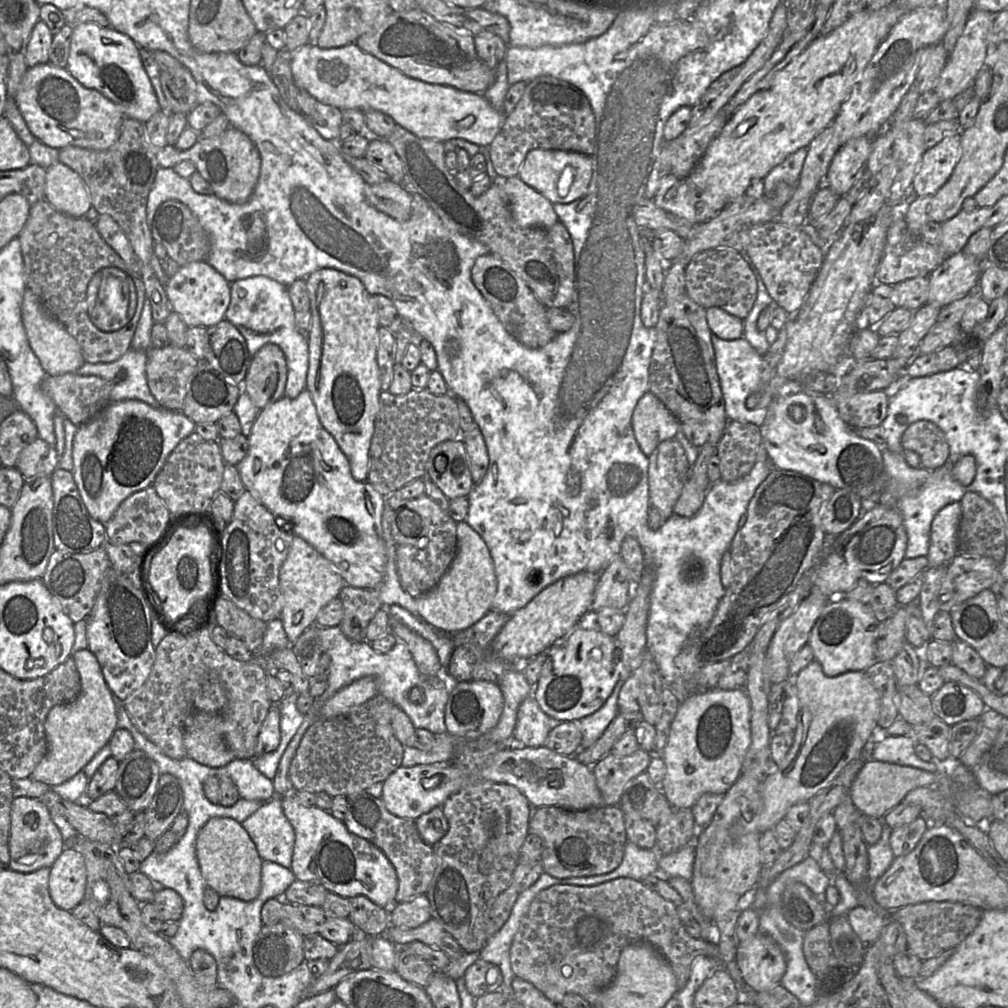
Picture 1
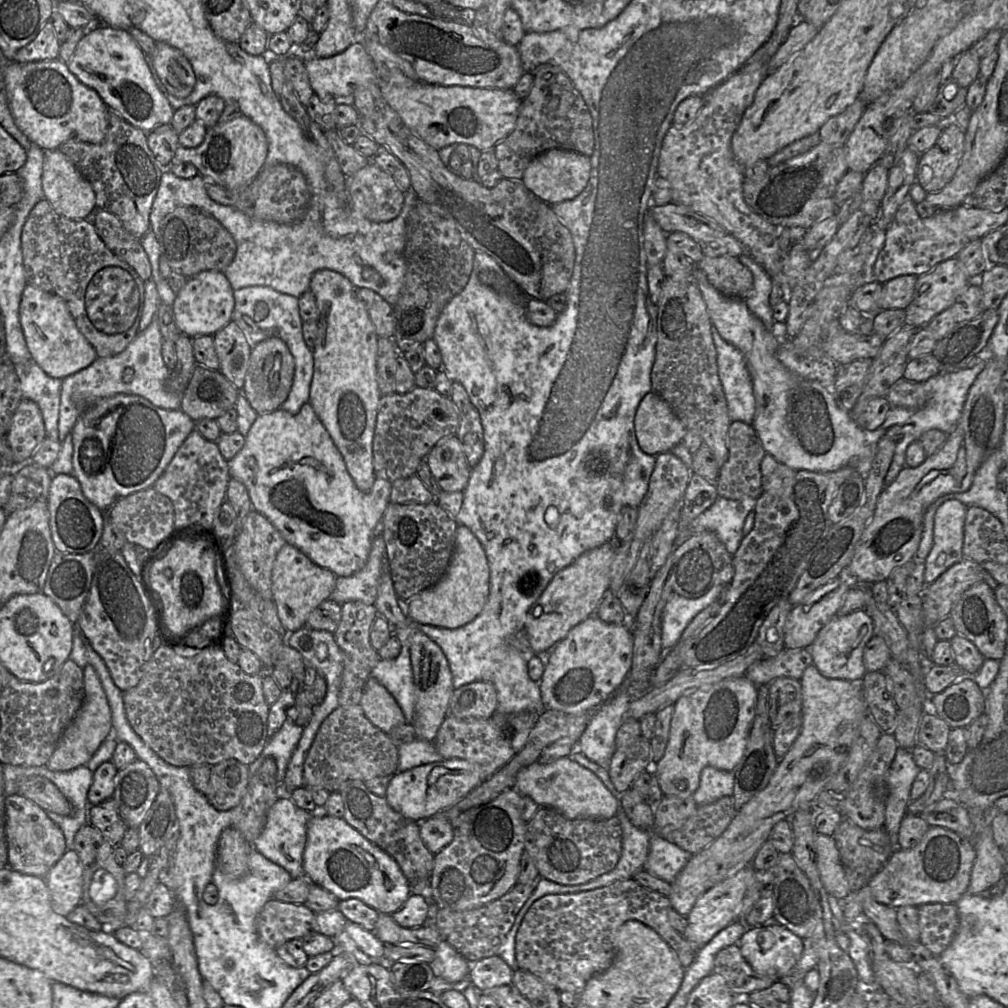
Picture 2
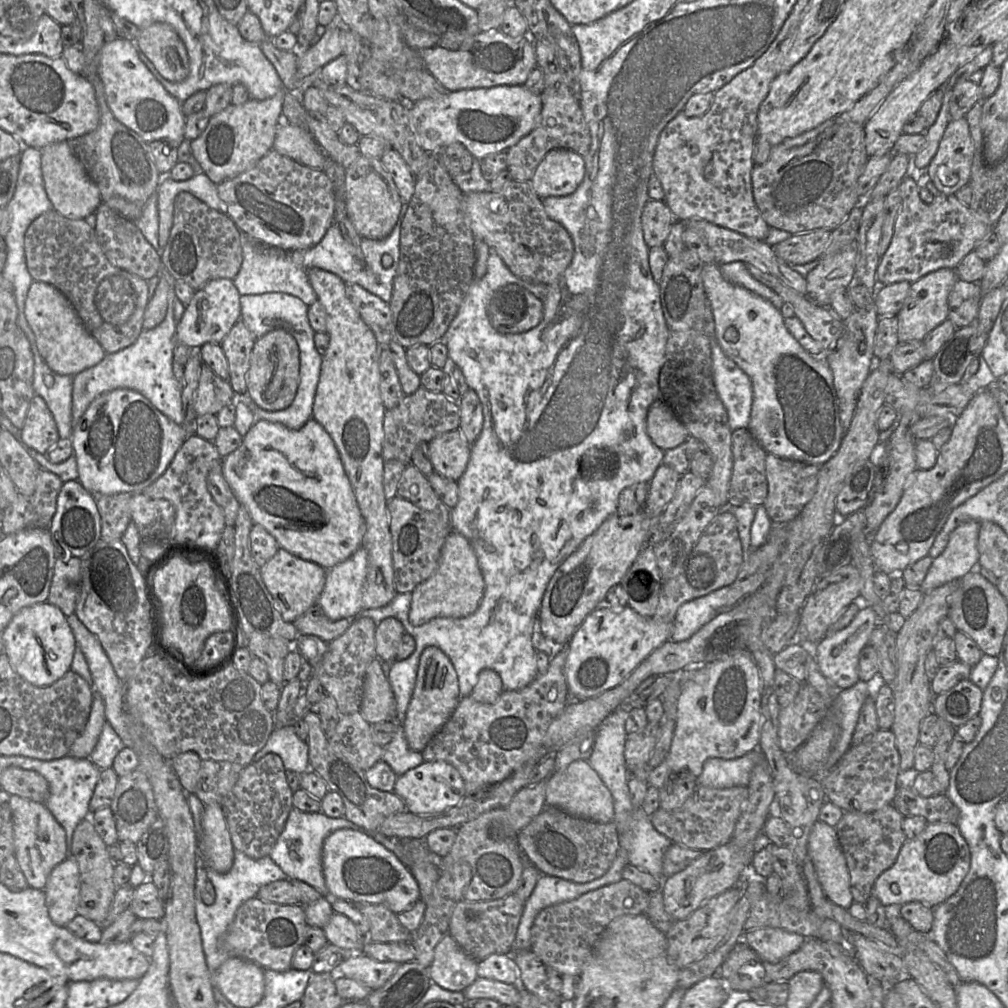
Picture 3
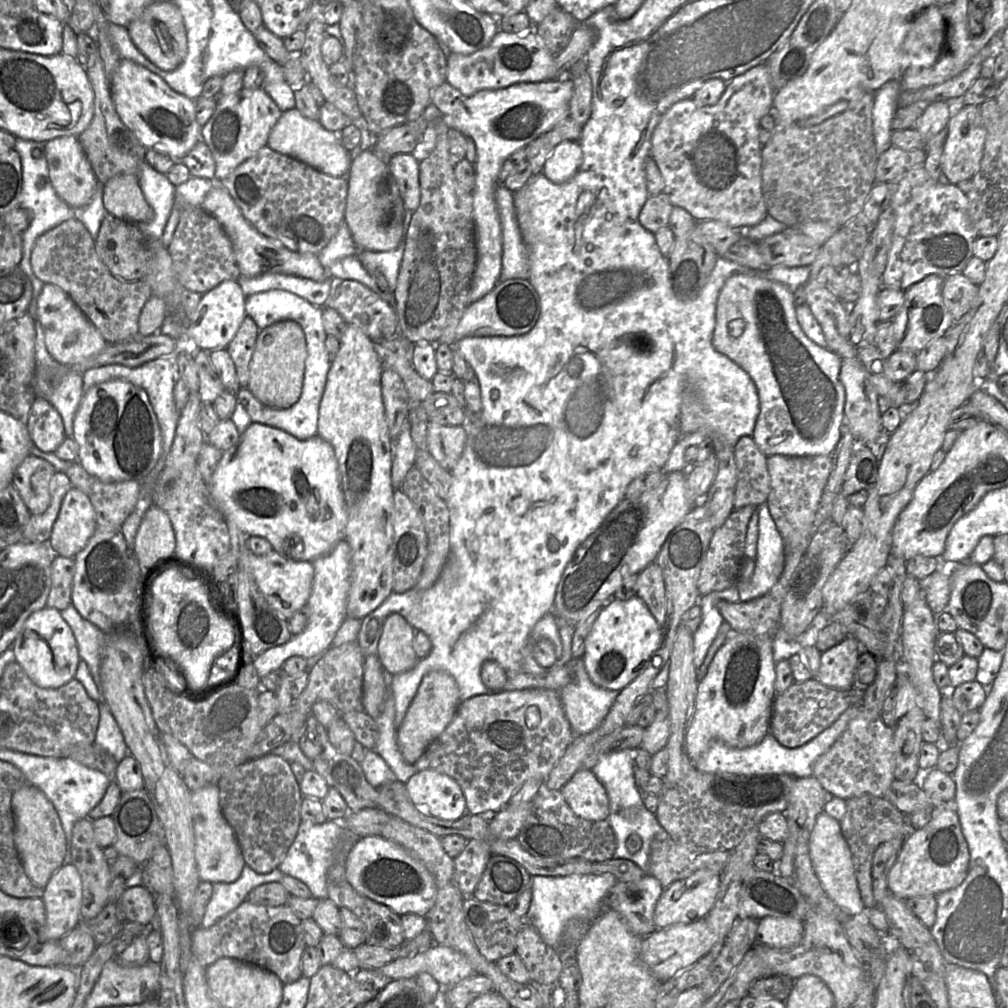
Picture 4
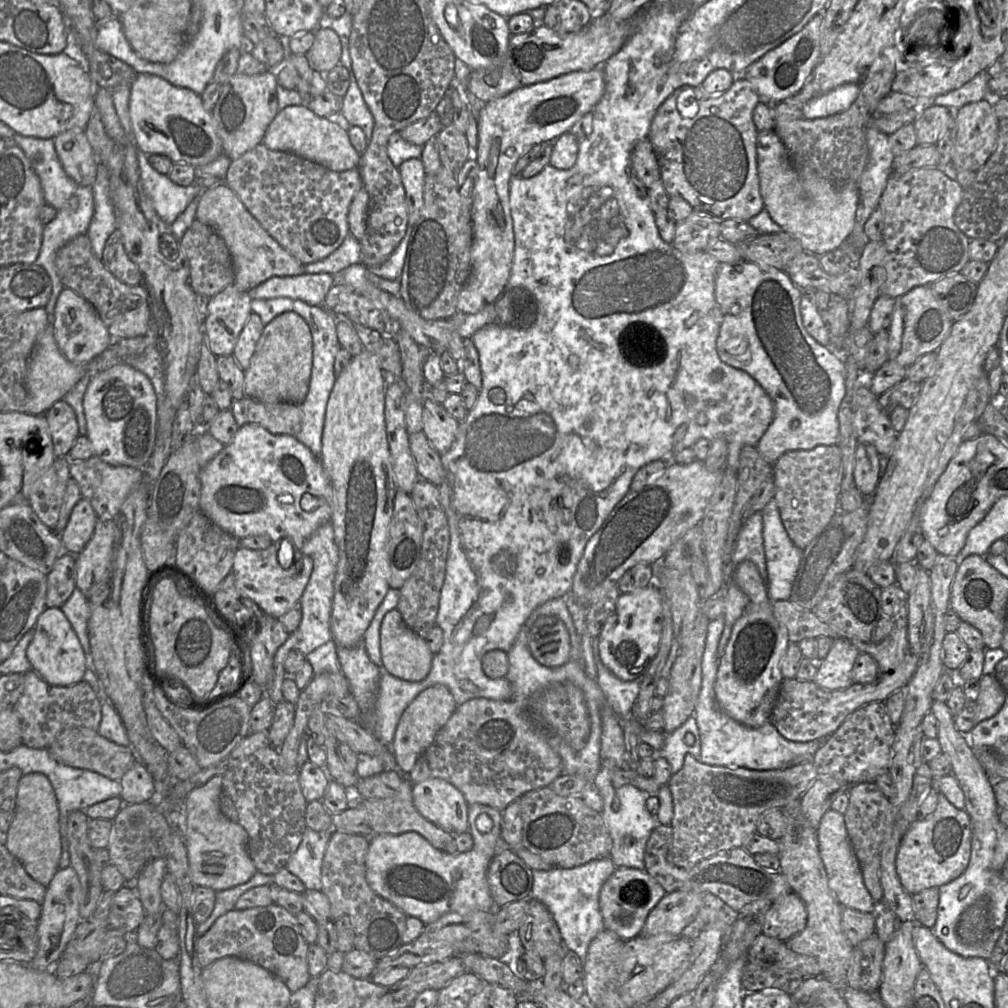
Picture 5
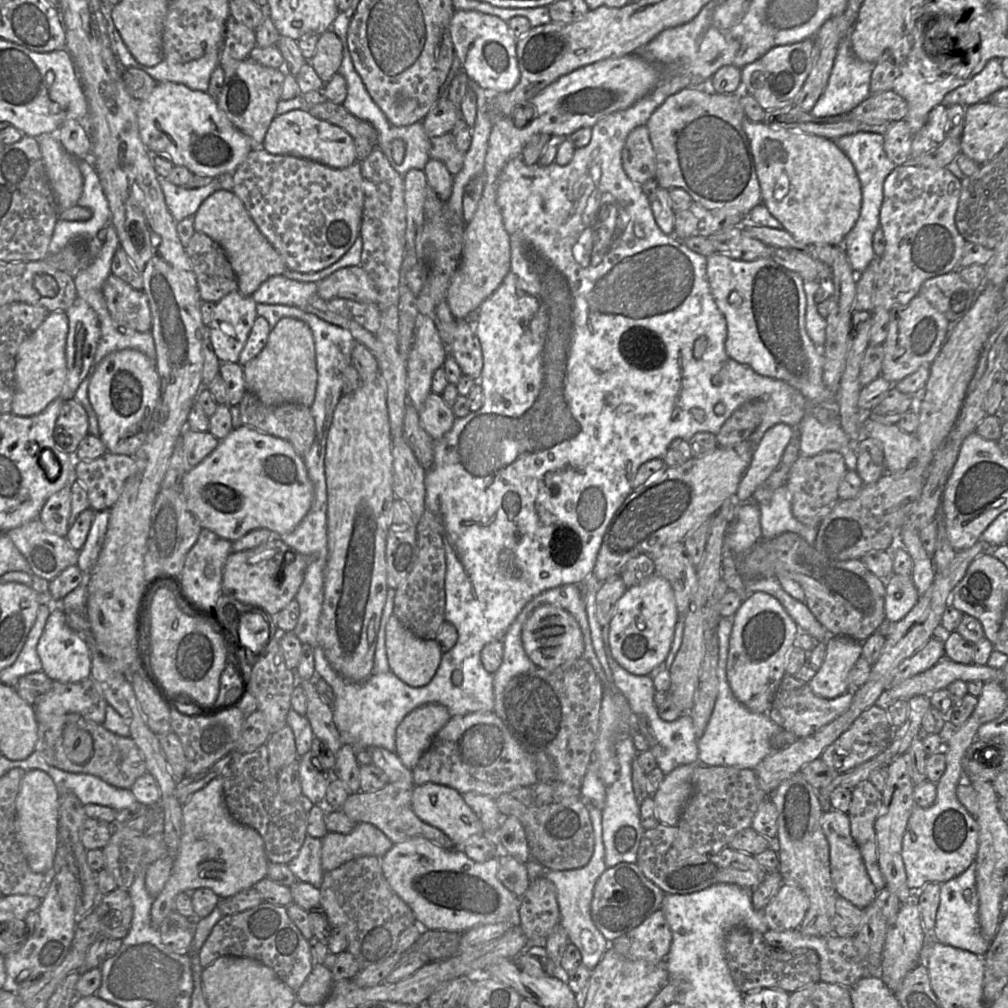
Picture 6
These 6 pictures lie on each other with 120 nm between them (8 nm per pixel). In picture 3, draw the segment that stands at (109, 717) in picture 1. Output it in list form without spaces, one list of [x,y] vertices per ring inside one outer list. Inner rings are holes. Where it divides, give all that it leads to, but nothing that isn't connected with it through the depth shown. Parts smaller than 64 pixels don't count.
[[[91,685],[91,689],[93,699],[87,724],[69,751],[69,755],[76,758],[90,758],[106,722],[103,699],[96,691],[95,685]]]

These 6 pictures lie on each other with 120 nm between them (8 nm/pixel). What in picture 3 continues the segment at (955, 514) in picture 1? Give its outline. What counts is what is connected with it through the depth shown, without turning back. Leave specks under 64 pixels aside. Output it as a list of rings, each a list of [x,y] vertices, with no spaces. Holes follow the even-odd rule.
[[[979,522],[959,524],[949,536],[947,546],[936,558],[925,576],[920,590],[926,594],[948,582],[961,580],[978,565]]]

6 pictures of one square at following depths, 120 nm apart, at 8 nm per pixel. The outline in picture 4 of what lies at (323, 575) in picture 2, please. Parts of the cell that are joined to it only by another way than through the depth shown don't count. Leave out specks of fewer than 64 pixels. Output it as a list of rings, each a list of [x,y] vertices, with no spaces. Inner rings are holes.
[[[274,549],[263,555],[255,555],[250,551],[249,562],[258,589],[279,616],[288,620],[307,604],[314,579],[312,562],[296,561]]]

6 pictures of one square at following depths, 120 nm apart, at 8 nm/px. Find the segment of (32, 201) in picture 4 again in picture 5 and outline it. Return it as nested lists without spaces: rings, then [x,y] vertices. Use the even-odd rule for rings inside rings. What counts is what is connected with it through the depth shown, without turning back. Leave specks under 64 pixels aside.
[[[15,134],[12,143],[19,146],[39,176],[44,203],[56,209],[53,220],[44,225],[40,253],[35,261],[49,276],[57,276],[55,256],[57,251],[81,234],[86,234],[94,213],[92,186],[81,186],[65,173],[54,147],[54,138],[42,139]]]

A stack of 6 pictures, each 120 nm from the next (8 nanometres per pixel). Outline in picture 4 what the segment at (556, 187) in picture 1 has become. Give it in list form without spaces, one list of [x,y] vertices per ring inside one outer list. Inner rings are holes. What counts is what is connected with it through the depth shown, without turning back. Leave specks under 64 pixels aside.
[[[562,141],[548,156],[542,174],[554,184],[564,184],[577,174],[582,161],[580,142]]]

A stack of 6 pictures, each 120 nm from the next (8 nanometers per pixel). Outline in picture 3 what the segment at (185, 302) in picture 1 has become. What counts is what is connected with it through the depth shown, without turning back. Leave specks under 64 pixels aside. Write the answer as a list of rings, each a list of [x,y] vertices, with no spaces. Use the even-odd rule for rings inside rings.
[[[219,278],[195,290],[182,318],[176,325],[175,340],[188,347],[200,348],[205,343],[221,343],[234,324],[241,319],[240,293],[231,279]]]

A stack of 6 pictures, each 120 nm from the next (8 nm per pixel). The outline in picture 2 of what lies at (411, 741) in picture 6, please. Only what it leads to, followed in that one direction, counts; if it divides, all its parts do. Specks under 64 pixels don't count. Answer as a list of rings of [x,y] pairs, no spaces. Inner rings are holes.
[[[419,629],[411,631],[409,650],[416,694],[415,715],[411,724],[417,739],[433,741],[449,713],[449,702],[454,690],[451,670],[440,646]]]

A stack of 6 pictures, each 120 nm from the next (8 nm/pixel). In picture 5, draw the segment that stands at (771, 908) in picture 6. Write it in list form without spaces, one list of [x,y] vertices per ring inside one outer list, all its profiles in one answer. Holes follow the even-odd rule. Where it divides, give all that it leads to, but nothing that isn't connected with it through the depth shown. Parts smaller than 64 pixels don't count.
[[[789,892],[771,903],[762,933],[786,942],[803,931],[806,923],[807,911],[803,901],[796,893]]]

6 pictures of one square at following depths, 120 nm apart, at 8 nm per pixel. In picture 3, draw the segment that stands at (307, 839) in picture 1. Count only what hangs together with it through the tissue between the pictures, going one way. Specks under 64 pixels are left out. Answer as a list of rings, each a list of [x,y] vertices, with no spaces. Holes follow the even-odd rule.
[[[338,829],[326,837],[322,868],[330,898],[382,904],[395,914],[409,909],[420,899],[418,883],[408,868],[394,853],[359,830]]]

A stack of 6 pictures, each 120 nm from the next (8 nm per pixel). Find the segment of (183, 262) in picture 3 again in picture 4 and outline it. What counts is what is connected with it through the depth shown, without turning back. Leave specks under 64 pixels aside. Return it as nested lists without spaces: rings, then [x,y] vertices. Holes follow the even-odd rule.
[[[187,206],[181,210],[167,249],[173,261],[176,278],[184,289],[204,294],[223,281],[237,281],[240,277],[230,238],[221,223],[201,206]]]

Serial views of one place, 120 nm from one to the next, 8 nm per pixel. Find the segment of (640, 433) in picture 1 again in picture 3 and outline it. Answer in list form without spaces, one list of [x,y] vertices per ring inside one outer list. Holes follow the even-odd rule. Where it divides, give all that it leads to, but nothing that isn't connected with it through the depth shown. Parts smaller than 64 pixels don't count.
[[[660,400],[648,409],[646,432],[651,441],[663,451],[679,446],[690,436],[673,410]]]

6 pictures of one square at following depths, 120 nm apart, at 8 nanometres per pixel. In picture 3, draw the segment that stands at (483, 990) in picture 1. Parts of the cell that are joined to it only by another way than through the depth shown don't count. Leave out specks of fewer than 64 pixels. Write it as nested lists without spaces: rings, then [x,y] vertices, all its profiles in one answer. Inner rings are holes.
[[[491,954],[478,961],[477,976],[506,984],[519,985],[517,965],[511,954]]]

